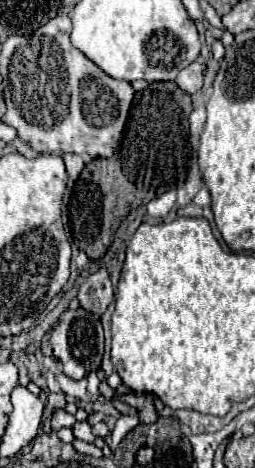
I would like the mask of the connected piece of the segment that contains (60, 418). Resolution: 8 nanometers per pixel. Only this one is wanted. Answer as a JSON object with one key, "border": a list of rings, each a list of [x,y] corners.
{"border":[[[56,410],[56,412],[52,414],[52,430],[54,430],[54,432],[56,432],[56,430],[60,430],[62,426],[72,428],[72,426],[74,426],[74,422],[76,422],[76,418],[74,418],[72,414],[64,412],[64,410]]]}

